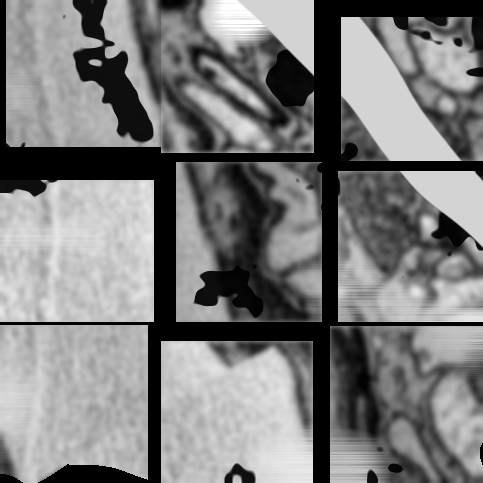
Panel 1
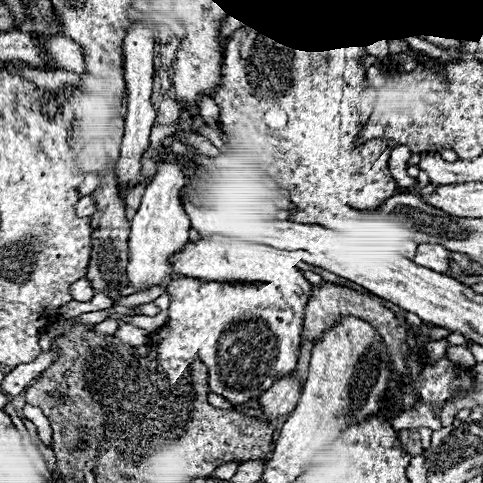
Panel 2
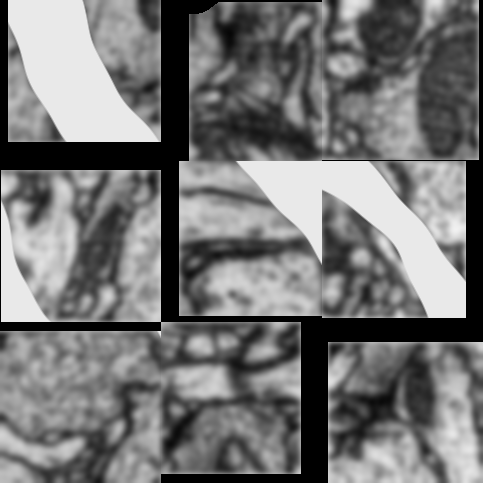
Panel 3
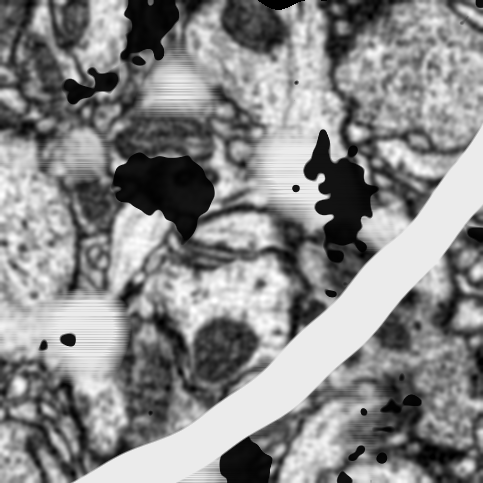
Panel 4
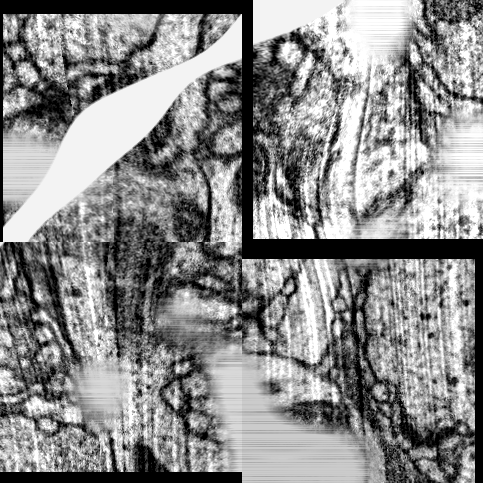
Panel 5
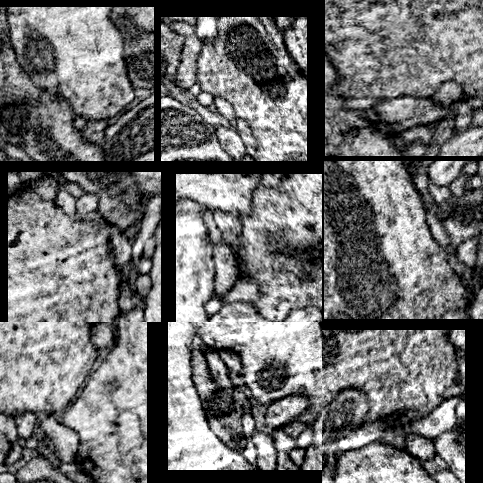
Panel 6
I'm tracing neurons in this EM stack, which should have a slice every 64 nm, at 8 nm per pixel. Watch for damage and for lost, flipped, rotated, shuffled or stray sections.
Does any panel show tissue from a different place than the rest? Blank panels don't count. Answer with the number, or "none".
1

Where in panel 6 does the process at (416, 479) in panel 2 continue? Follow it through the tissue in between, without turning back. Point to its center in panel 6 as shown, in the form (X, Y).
(422, 450)

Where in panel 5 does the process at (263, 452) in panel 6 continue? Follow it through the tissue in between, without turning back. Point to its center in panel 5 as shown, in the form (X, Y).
(289, 56)

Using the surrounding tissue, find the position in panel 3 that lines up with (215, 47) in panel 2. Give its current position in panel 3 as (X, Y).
(229, 20)

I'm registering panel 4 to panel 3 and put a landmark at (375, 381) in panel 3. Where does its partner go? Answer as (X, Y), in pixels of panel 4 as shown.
(447, 426)

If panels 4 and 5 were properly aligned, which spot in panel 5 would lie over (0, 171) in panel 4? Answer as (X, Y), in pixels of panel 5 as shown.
(427, 391)

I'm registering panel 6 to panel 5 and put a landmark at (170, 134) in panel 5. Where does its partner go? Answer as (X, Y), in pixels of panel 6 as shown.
(328, 413)

